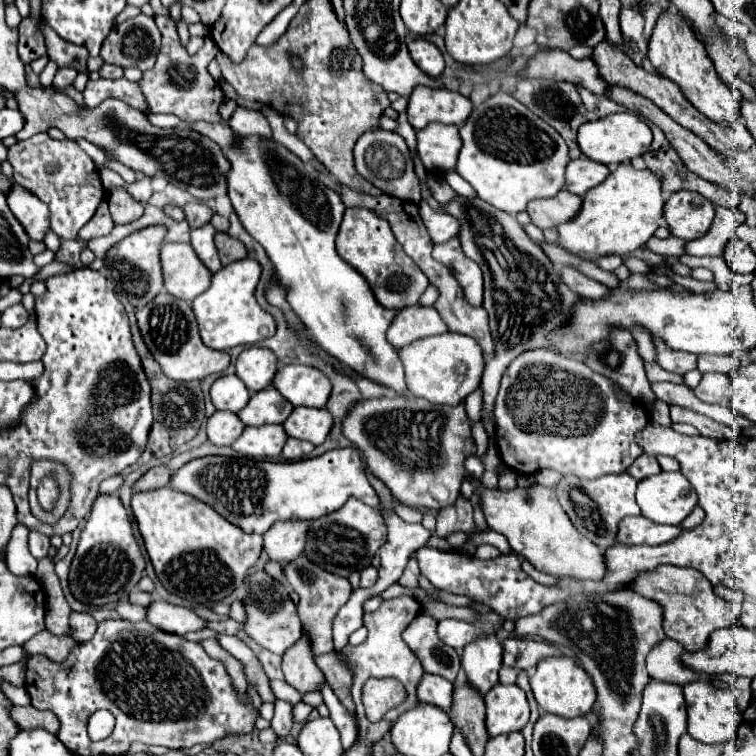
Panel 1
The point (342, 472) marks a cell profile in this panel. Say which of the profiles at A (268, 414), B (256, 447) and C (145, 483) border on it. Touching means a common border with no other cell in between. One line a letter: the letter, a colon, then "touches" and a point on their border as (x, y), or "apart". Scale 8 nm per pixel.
A: apart
B: touches (257, 458)
C: touches (170, 478)

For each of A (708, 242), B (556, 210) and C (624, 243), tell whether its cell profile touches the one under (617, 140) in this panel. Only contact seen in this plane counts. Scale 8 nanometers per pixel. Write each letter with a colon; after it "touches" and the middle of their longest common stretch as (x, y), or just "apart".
A: apart
B: apart
C: touches (620, 163)

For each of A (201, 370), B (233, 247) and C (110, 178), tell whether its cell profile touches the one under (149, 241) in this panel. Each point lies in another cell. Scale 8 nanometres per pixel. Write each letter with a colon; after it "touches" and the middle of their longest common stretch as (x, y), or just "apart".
A: touches (150, 300)
B: apart
C: apart

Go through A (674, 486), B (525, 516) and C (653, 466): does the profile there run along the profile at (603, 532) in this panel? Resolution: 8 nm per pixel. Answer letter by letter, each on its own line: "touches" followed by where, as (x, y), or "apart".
A: touches (636, 500)
B: touches (574, 525)
C: touches (631, 475)

